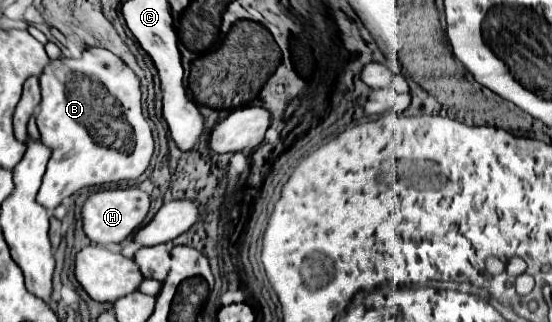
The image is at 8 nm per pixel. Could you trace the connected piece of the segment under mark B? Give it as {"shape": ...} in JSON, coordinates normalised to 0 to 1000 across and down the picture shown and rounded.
{"shape":[[[181,146],[156,152],[145,183],[109,171],[105,183],[87,189],[69,245],[76,307],[62,363],[72,407],[72,438],[94,463],[76,581],[65,606],[65,624],[76,643],[98,655],[120,612],[141,599],[145,587],[250,556],[268,525],[279,481],[279,425],[257,351],[254,252],[217,177]]]}

